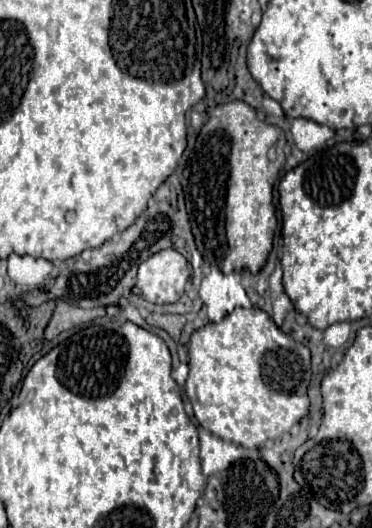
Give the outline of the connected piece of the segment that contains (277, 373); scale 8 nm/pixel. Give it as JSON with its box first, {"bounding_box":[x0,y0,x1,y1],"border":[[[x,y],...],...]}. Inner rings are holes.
{"bounding_box":[186,307,310,447],"border":[[[236,307],[230,315],[226,315],[220,323],[206,323],[202,329],[196,329],[190,337],[190,343],[188,343],[188,365],[190,365],[190,375],[186,379],[186,395],[192,403],[192,409],[194,409],[194,415],[198,419],[198,423],[208,429],[210,433],[218,435],[220,439],[226,439],[226,441],[232,441],[236,445],[242,445],[242,447],[260,447],[264,445],[268,439],[278,439],[282,437],[286,431],[292,429],[294,423],[298,423],[306,413],[308,413],[308,395],[306,395],[306,389],[308,389],[308,383],[310,383],[310,351],[308,347],[304,347],[302,343],[296,343],[290,335],[282,333],[278,329],[278,325],[270,319],[270,315],[258,307],[252,307],[252,309],[244,309],[244,307]]]}

